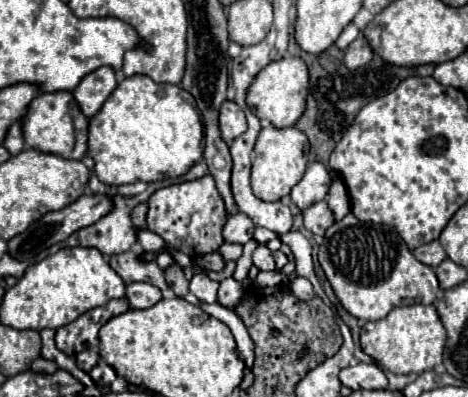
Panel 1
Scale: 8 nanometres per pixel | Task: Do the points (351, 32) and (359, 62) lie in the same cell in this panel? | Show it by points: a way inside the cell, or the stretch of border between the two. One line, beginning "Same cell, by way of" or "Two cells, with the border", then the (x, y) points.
Two cells, with the border (344, 51), (361, 34)

